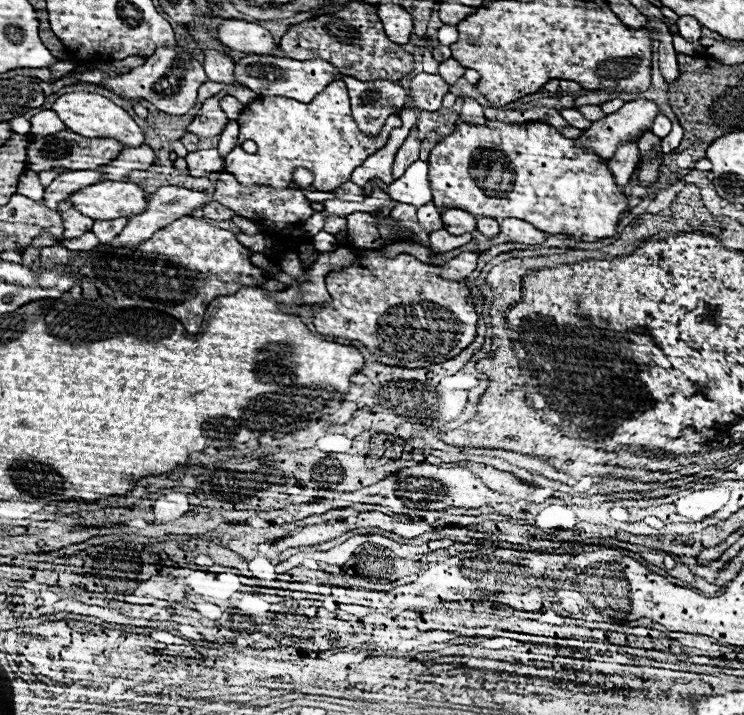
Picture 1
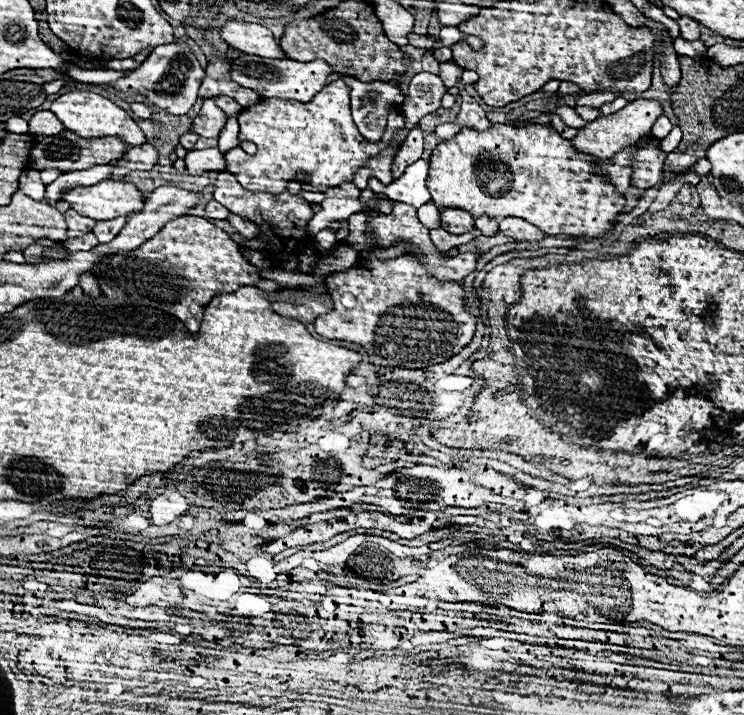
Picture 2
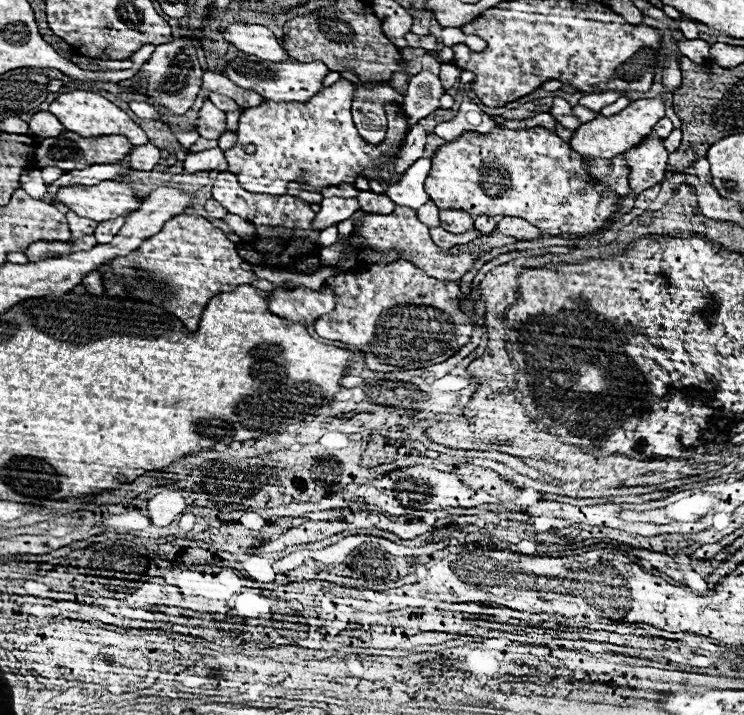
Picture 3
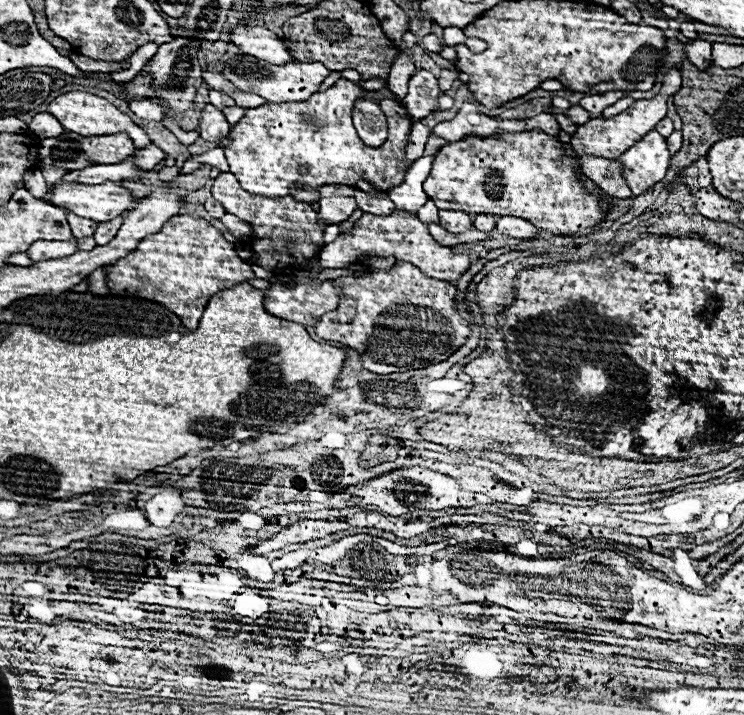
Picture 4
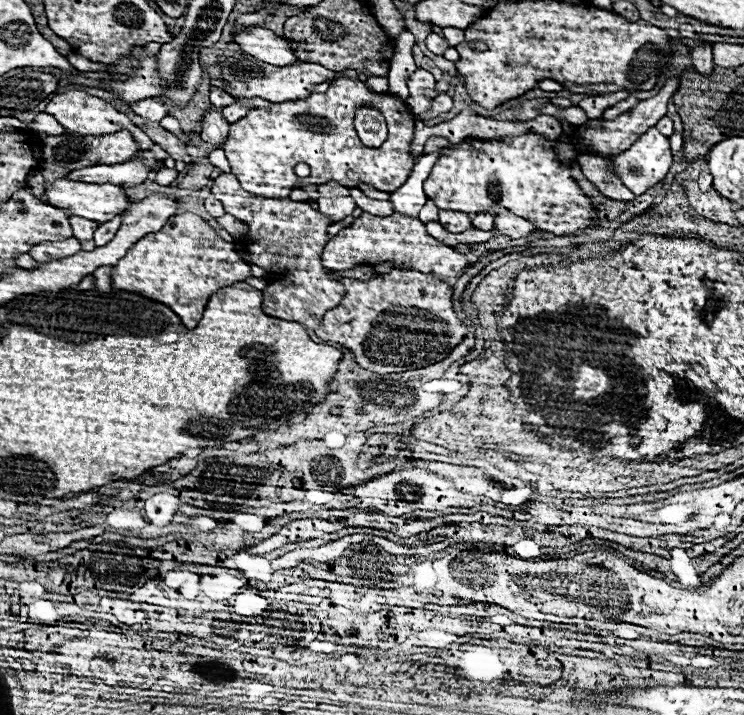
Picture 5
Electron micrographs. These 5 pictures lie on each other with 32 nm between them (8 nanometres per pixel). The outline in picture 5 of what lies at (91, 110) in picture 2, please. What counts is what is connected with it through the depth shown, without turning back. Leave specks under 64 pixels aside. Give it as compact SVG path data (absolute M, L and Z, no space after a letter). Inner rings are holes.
M68 90L68 92L56 94L52 98L52 102L46 106L46 112L52 114L68 132L78 132L78 134L114 134L116 130L128 130L142 150L148 150L150 146L154 146L154 142L144 134L144 130L138 128L136 124L132 124L126 114L118 112L106 100L102 100L98 96L92 96L92 94L86 94L82 90Z

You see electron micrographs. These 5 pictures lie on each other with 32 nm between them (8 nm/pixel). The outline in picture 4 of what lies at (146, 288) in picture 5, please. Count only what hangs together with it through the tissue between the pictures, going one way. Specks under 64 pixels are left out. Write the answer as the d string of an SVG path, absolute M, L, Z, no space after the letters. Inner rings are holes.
M178 214L178 216L170 218L158 234L144 238L144 242L140 242L138 248L132 250L128 256L106 266L106 278L108 278L106 284L108 284L112 296L136 296L136 298L144 298L144 300L162 304L164 308L174 312L188 330L196 330L208 300L216 292L228 290L232 286L248 282L256 276L252 272L252 264L242 260L236 254L234 244L228 242L222 236L222 232L216 230L210 222L206 222L204 218L200 218L196 214Z

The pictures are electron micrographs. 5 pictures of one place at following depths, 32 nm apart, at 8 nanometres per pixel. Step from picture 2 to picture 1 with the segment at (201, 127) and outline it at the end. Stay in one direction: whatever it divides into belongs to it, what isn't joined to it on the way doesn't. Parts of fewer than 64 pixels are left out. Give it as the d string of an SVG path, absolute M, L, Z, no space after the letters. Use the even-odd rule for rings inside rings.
M222 90L222 92L218 92L216 96L208 98L208 100L202 104L202 108L200 108L198 116L194 118L194 122L192 122L186 130L188 130L190 134L196 134L198 138L218 136L218 134L226 128L226 124L228 124L228 118L226 118L224 110L220 108L220 100L222 100L224 96L226 96L226 92Z

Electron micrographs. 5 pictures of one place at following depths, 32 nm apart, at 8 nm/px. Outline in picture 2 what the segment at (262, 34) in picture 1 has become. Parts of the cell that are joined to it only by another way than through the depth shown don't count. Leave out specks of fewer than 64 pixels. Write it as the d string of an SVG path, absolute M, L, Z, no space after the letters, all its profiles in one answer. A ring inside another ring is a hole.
M228 20L220 28L220 36L230 48L244 54L254 54L262 58L286 58L272 32L260 24Z

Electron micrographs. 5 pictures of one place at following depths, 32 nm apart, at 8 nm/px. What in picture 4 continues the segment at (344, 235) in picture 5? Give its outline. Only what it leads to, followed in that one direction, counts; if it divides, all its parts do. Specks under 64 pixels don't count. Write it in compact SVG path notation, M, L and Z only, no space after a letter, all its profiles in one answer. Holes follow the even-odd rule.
M394 210L390 216L374 216L364 214L360 220L356 220L354 228L346 234L340 234L332 244L326 244L320 250L320 266L322 268L348 268L350 264L358 262L360 256L396 256L396 260L404 260L414 264L416 268L424 270L424 274L456 282L470 266L472 260L468 254L452 254L450 248L438 246L432 236L428 234L428 226L420 222L412 212Z

